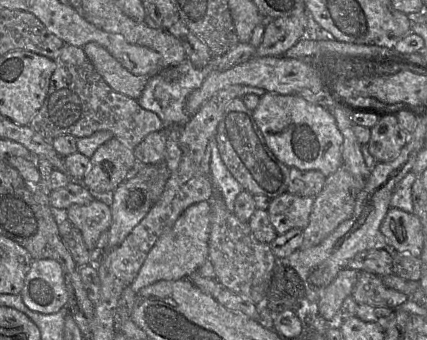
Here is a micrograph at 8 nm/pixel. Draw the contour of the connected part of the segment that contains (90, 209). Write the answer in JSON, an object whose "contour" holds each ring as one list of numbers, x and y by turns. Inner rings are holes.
{"contour":[[94,199,85,205,72,205,65,217,77,228,87,249,92,252,97,245,100,235,107,231,112,223,112,212,107,199]]}

